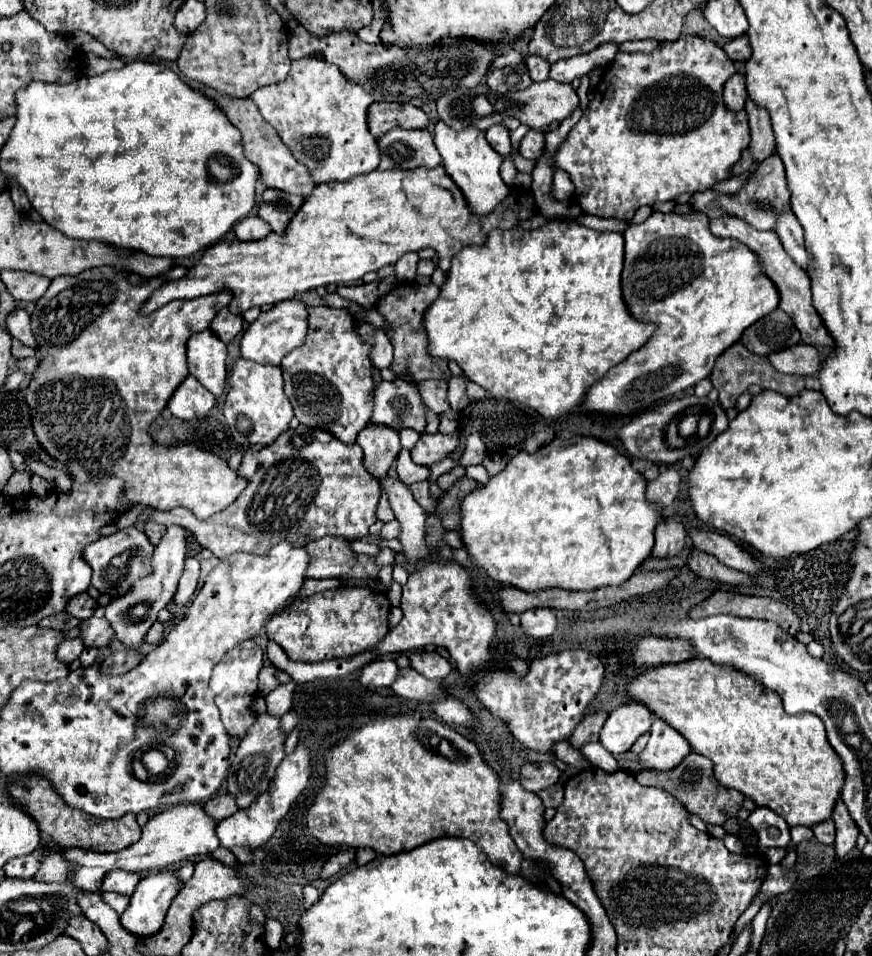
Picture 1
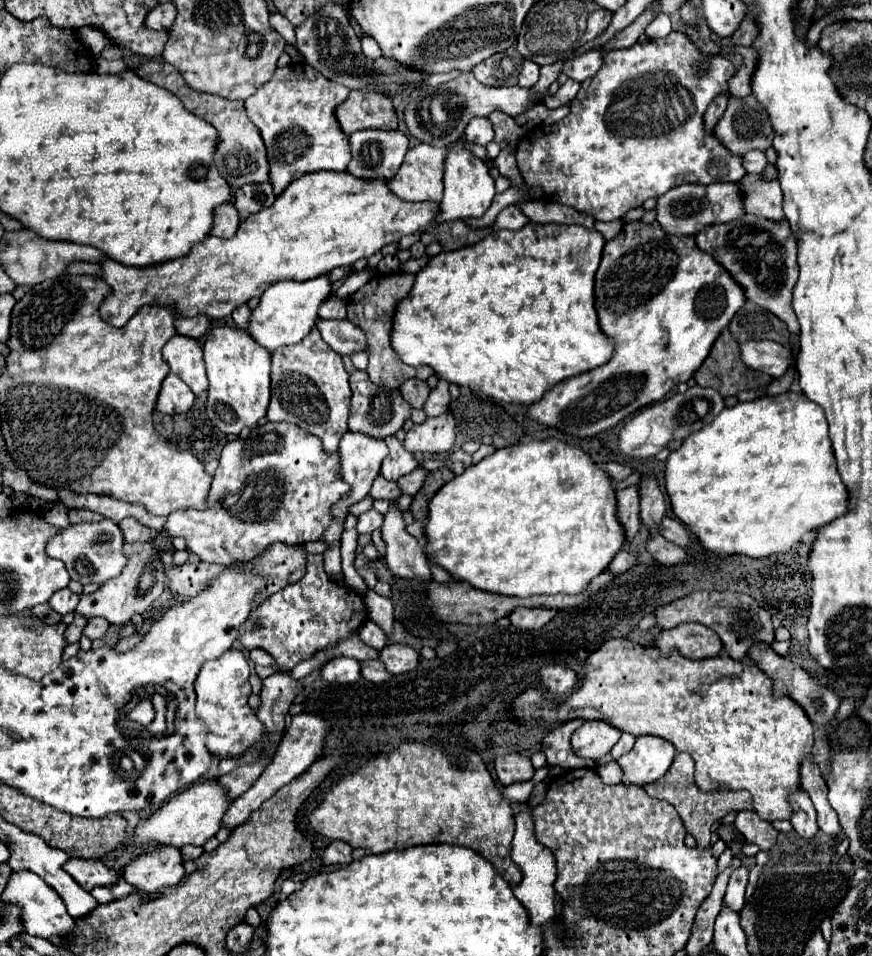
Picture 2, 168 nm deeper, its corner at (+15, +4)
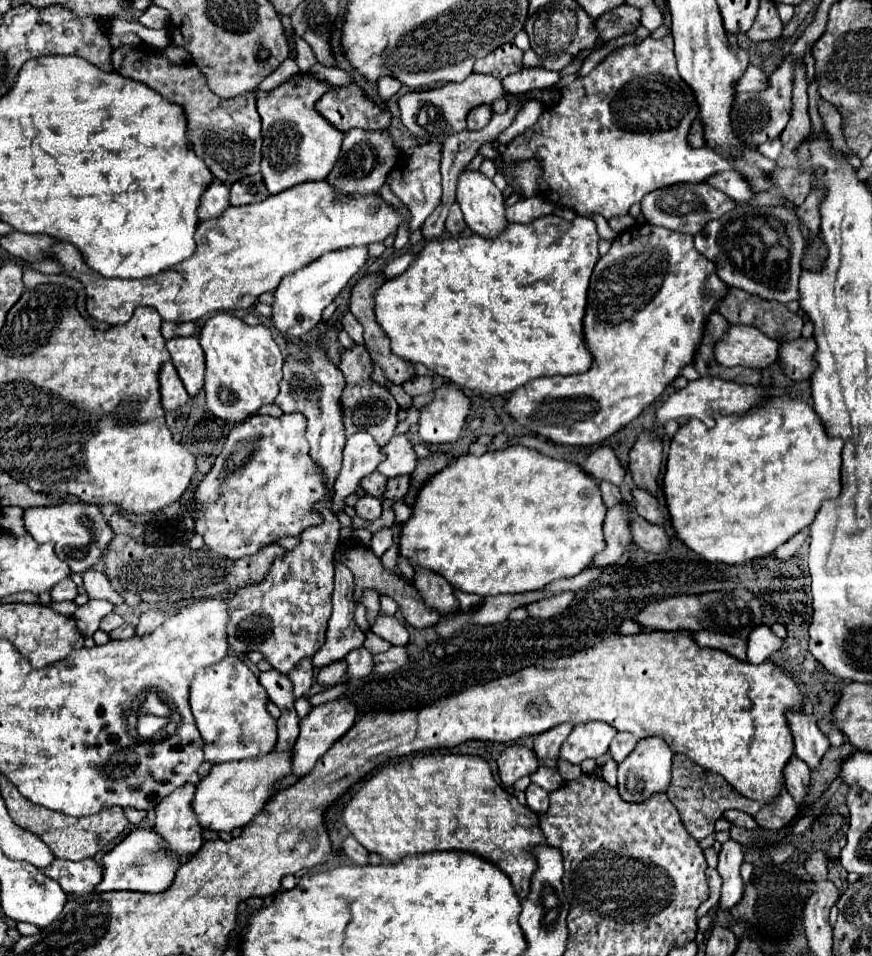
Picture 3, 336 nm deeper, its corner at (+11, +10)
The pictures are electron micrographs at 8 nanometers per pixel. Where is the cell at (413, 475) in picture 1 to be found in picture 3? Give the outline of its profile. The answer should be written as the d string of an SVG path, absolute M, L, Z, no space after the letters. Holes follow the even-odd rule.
M394 436L384 448L384 462L378 466L378 472L386 478L410 474L416 466L416 454L412 450L412 444L406 440L406 436Z

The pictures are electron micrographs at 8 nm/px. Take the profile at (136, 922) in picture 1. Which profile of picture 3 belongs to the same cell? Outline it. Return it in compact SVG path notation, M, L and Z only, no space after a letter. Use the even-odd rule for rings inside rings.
M184 784L182 788L176 788L164 800L160 800L160 804L156 806L154 828L164 838L164 848L166 852L170 852L170 856L190 858L204 844L204 828L200 826L192 810L194 790L194 784Z

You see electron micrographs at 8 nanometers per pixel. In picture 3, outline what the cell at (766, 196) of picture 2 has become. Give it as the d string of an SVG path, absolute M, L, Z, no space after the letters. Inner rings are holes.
M736 170L712 174L710 178L706 178L706 182L736 202L748 202L754 196L752 190L748 188L748 182Z

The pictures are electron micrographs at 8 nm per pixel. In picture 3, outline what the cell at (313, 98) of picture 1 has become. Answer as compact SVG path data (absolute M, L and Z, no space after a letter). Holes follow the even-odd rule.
M296 74L272 92L258 92L258 114L262 118L262 162L260 174L270 194L278 194L302 182L318 182L328 176L344 134L328 124L316 110L316 98L324 96L330 84L324 84L308 74Z

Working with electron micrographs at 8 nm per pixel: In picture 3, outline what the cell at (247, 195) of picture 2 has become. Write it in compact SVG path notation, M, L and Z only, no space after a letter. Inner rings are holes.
M260 174L244 176L242 180L234 182L230 188L230 204L232 206L246 206L254 202L262 202L268 198L268 190L264 188L264 180Z

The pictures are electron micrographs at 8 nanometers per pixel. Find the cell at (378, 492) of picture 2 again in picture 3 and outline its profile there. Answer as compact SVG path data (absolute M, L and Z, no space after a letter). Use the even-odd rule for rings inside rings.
M372 472L372 474L368 474L368 476L364 476L362 480L360 480L360 488L366 492L366 494L370 494L370 496L376 496L376 498L380 498L382 496L382 492L386 490L386 476L380 476L380 472Z

